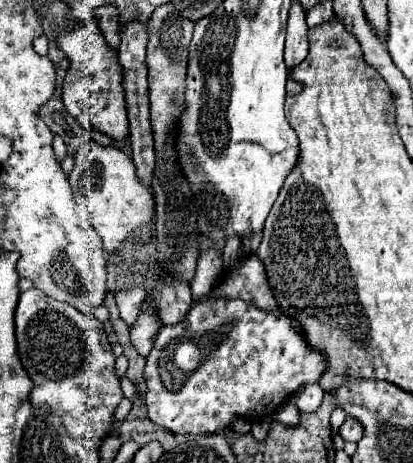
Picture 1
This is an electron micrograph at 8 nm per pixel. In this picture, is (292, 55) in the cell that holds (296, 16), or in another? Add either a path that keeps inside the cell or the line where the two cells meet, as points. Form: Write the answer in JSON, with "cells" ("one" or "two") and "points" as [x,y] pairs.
{"cells":"one","points":[[290,55]]}

